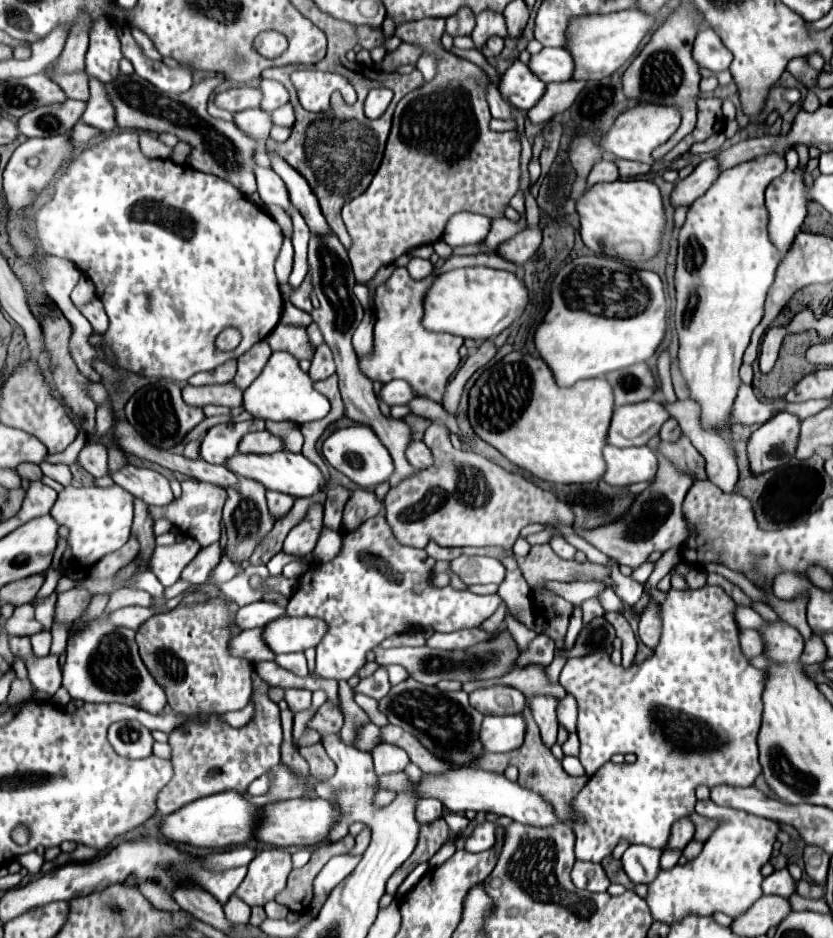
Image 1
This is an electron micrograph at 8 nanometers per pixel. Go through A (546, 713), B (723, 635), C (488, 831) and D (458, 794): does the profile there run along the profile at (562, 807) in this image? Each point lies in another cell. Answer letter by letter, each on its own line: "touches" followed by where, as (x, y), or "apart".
A: touches (537, 726)
B: touches (576, 796)
C: apart
D: touches (545, 800)

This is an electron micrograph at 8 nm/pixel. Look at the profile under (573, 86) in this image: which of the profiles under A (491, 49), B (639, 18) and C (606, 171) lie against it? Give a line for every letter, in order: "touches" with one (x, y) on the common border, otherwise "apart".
A: apart
B: touches (578, 80)
C: apart

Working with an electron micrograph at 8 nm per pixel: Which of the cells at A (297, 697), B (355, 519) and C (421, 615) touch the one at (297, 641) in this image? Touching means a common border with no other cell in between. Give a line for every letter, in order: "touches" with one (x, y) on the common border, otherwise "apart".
A: apart
B: apart
C: touches (314, 617)

